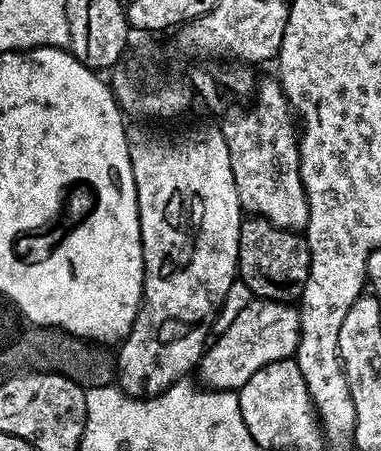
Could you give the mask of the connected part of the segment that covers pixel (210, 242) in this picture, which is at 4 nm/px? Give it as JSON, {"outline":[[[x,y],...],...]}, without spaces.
{"outline":[[[132,124],[132,127],[126,130],[128,136],[128,164],[134,172],[134,184],[136,185],[136,220],[138,223],[138,236],[142,240],[142,256],[144,257],[144,296],[142,305],[136,311],[136,323],[131,326],[126,337],[119,343],[118,346],[118,385],[125,394],[129,394],[132,398],[152,398],[156,394],[161,394],[163,390],[169,390],[174,383],[181,381],[185,376],[197,369],[200,365],[200,360],[204,356],[206,347],[210,342],[210,335],[214,330],[214,323],[217,315],[224,303],[224,298],[230,292],[232,282],[237,281],[238,271],[236,269],[236,261],[238,260],[238,236],[240,235],[240,223],[242,221],[242,211],[240,201],[238,200],[238,188],[234,188],[234,172],[230,169],[230,148],[226,148],[226,140],[224,139],[223,129],[219,125],[216,126],[196,126],[193,130],[188,130],[185,134],[159,134],[156,130],[139,130],[139,125]]]}

